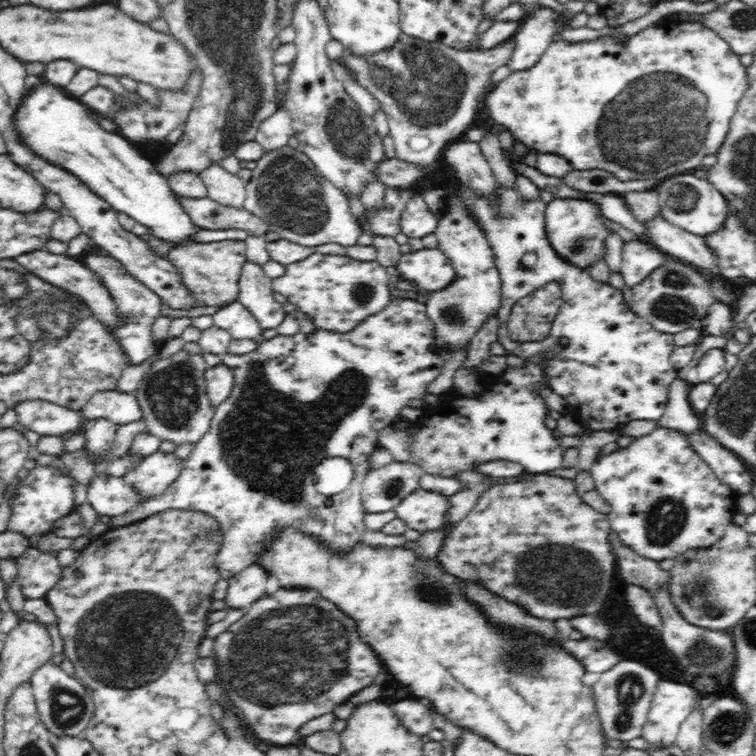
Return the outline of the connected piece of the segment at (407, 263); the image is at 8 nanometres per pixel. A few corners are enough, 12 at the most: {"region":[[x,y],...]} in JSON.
{"region":[[438,248],[404,253],[402,279],[429,293],[452,285],[456,274]]}

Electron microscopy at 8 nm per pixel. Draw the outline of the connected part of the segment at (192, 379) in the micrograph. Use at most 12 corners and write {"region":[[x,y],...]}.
{"region":[[204,353],[158,358],[134,395],[152,435],[209,432]]}

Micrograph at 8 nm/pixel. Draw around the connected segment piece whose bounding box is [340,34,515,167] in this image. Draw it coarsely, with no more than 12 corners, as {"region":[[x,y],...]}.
{"region":[[402,34],[340,61],[418,167],[476,118],[514,35],[469,51]]}

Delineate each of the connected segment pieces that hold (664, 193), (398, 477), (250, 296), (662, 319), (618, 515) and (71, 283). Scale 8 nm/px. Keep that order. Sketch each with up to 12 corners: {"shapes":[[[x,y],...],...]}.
{"shapes":[[[700,176],[656,188],[660,214],[698,236],[723,228],[728,203]],[[410,461],[369,469],[361,490],[368,512],[388,512],[419,487]],[[246,260],[239,302],[264,331],[277,330],[286,314],[274,300],[272,279]],[[668,260],[632,288],[631,310],[676,334],[708,315],[704,275]],[[658,428],[590,470],[611,530],[655,562],[738,512],[686,436]],[[45,249],[14,260],[80,298],[112,334],[127,320],[96,272]]]}

